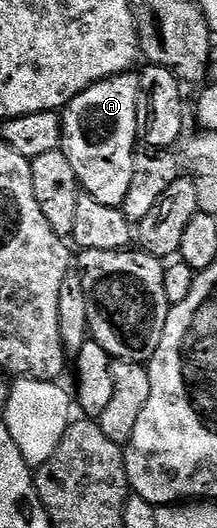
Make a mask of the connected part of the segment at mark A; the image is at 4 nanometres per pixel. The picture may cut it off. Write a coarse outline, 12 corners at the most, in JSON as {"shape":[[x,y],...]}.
{"shape":[[138,76],[96,82],[60,115],[81,191],[121,208],[139,143]]}

